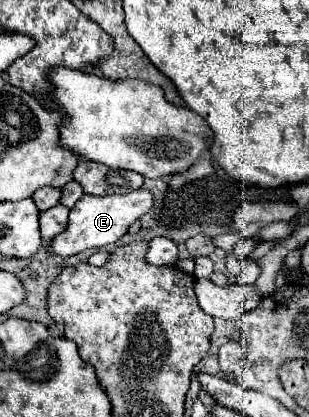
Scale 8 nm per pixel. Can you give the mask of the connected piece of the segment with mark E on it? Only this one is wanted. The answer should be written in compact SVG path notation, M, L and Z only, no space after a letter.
M143 189L131 191L127 195L115 195L115 197L83 195L69 211L67 229L59 233L59 237L55 237L47 249L57 257L71 257L85 249L97 249L97 247L105 247L107 243L115 243L127 233L129 225L137 221L141 215L145 215L151 207L153 207L153 197Z

